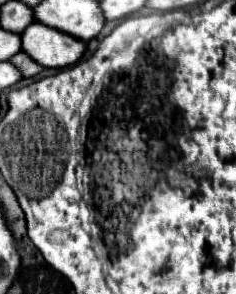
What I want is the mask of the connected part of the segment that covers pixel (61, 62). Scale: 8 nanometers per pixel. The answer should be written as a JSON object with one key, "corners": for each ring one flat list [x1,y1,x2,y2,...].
{"corners":[[43,23,29,25,23,33,23,51,45,67,69,67,83,57,85,49,87,41]]}

